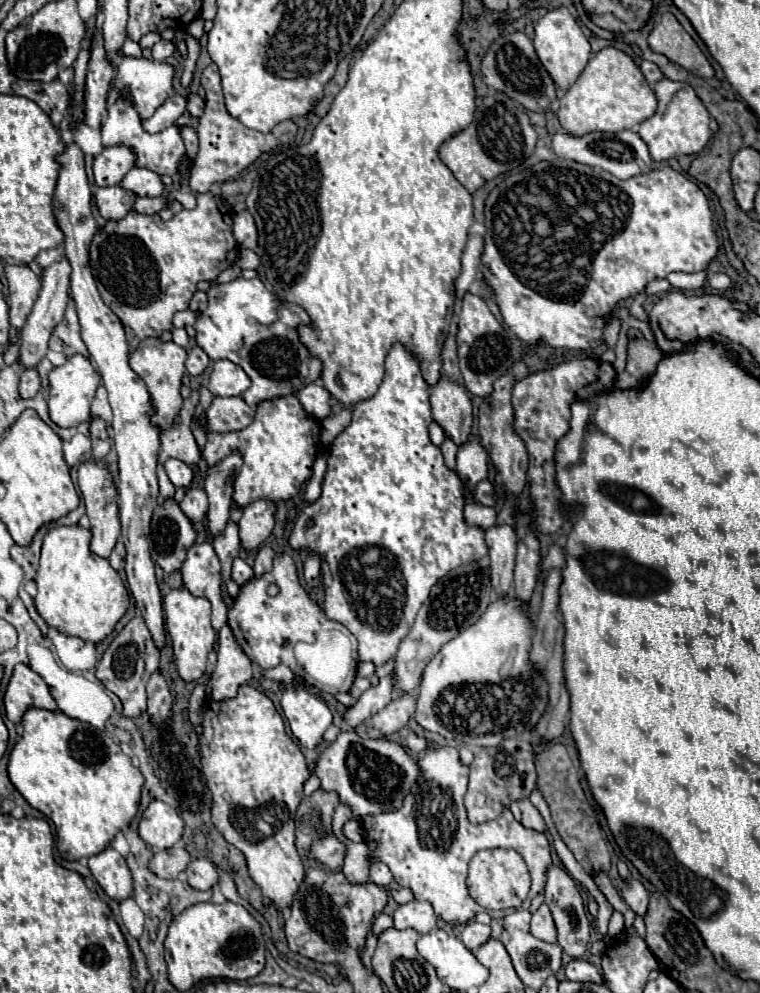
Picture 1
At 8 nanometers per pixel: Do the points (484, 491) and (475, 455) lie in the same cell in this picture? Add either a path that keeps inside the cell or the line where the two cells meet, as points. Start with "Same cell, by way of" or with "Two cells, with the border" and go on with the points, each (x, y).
Two cells, with the border (472, 492), (477, 487), (477, 484), (479, 484), (479, 482), (482, 482), (483, 480), (490, 478)

